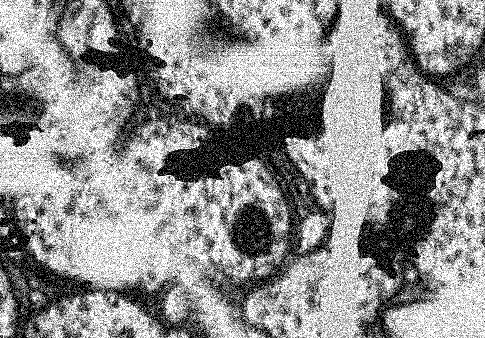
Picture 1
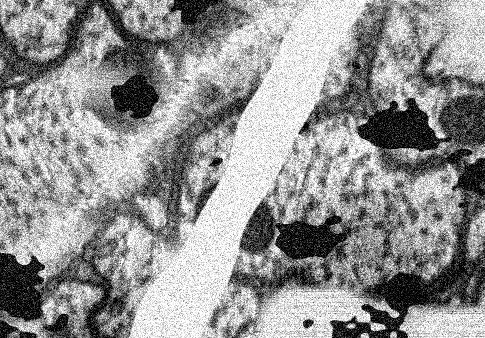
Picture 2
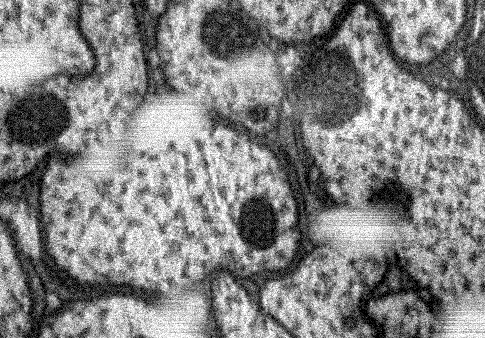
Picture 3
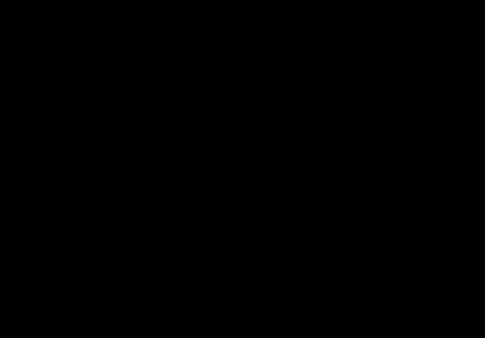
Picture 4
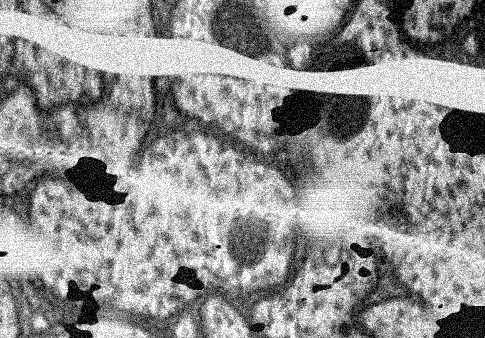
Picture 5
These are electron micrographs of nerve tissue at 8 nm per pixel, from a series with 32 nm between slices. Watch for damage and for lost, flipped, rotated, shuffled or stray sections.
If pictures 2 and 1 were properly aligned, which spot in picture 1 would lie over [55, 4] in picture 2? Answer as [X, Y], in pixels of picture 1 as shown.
[429, 13]

